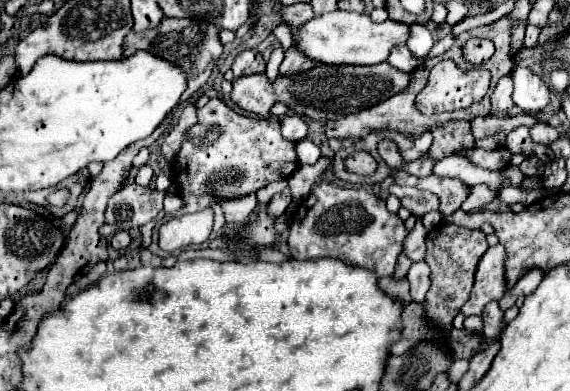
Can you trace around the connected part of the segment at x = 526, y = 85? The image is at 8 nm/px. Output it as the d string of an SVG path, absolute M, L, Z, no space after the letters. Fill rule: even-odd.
M516 67L512 71L514 79L514 103L524 113L538 113L550 103L550 89L548 83L540 79L540 75L532 73L528 67Z

